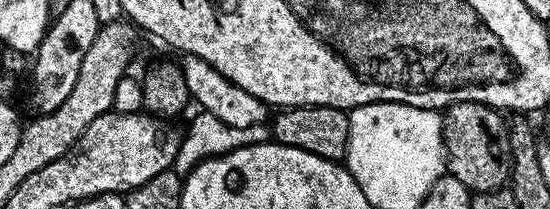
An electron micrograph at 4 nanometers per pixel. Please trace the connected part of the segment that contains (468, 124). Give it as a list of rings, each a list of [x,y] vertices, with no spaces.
[[[455,103],[442,112],[442,117],[443,149],[450,175],[472,193],[506,188],[511,178],[511,146],[504,116],[483,103]]]

